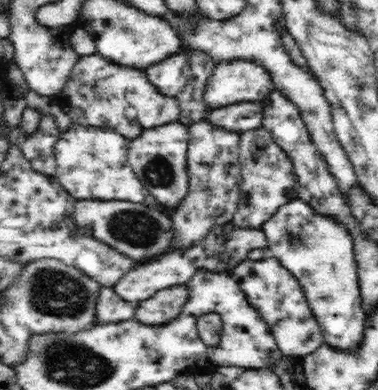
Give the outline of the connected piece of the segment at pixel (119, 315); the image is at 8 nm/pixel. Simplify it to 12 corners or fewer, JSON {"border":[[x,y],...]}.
{"border":[[102,285],[96,304],[98,322],[135,317],[138,301]]}

